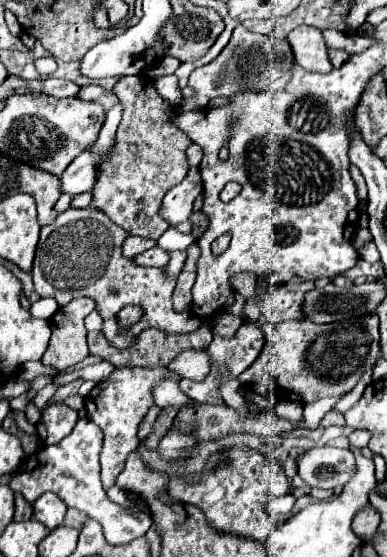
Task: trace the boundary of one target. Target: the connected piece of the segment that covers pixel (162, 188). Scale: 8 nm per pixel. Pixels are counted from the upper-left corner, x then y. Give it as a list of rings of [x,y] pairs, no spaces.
[[[123,76],[113,92],[123,104],[123,120],[117,130],[117,146],[111,158],[101,168],[97,188],[93,188],[91,206],[103,210],[117,226],[131,236],[157,240],[169,224],[157,214],[163,196],[177,186],[189,172],[185,150],[191,144],[189,136],[171,124],[165,110],[169,102],[161,98],[149,78]]]

